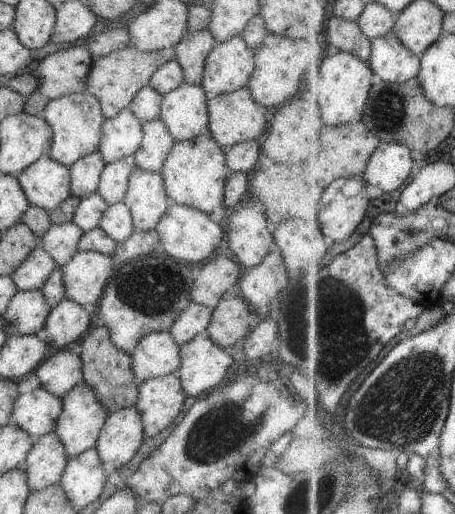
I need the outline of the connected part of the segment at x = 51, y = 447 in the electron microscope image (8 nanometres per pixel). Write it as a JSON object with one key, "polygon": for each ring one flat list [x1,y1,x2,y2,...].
{"polygon":[[49,432,33,440,31,449,17,468,26,475,29,491,34,492,55,484,67,460,63,444]]}

